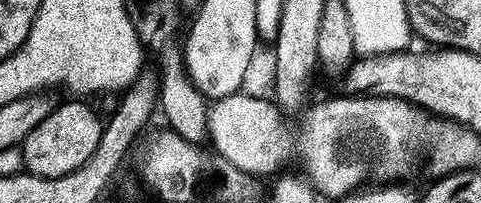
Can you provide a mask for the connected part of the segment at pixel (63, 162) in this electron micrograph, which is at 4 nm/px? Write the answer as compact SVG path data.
M68 101L72 102L64 102L61 106L59 103L53 108L50 116L46 116L46 120L42 120L42 124L38 124L38 128L24 138L22 166L27 173L38 178L66 176L86 164L86 160L90 160L90 156L100 147L102 118L100 122L99 116L90 107L80 103L83 101Z

